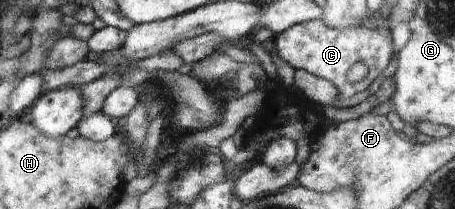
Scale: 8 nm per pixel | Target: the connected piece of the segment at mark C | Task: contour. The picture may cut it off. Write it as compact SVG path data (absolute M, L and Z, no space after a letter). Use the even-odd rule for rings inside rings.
M317 19L290 26L287 30L275 35L273 41L279 58L282 58L295 69L305 69L315 76L331 81L339 90L342 99L336 99L335 106L343 106L343 100L353 96L359 90L366 90L374 80L387 68L389 61L395 56L396 48L391 38L391 30L387 28L367 29L365 26L348 29L333 28ZM363 62L367 72L360 83L347 79L353 64Z

